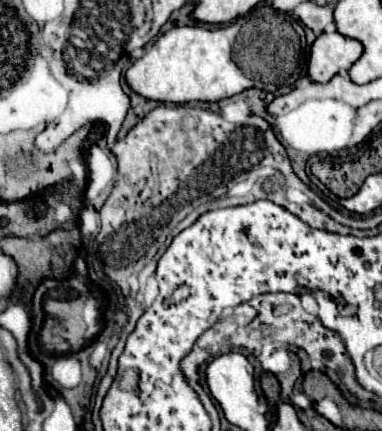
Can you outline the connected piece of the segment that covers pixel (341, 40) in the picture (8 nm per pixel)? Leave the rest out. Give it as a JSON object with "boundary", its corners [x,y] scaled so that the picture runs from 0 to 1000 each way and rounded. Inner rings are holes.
{"boundary":[[[885,74],[838,79],[806,135],[806,176],[817,190],[853,195],[869,176],[911,162],[948,130],[948,102]]]}

